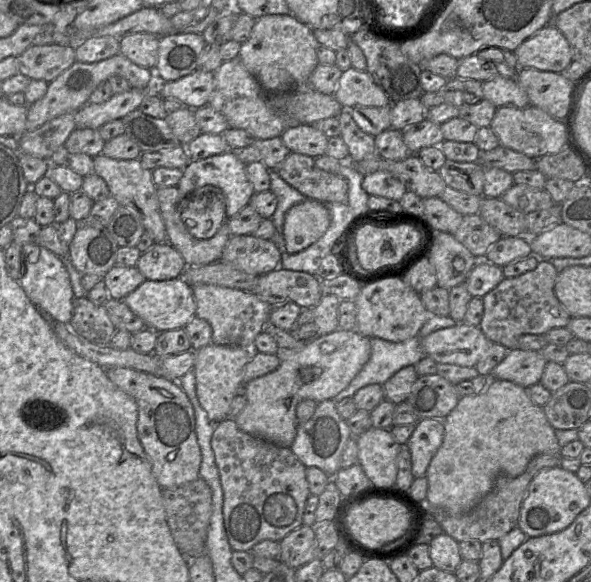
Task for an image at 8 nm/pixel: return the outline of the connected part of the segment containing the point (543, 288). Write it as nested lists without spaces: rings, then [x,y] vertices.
[[[540,259],[534,270],[504,278],[482,297],[484,312],[479,328],[491,343],[500,344],[507,350],[515,349],[523,335],[544,335],[551,329],[567,327],[571,317],[554,293],[558,270],[549,260]]]

